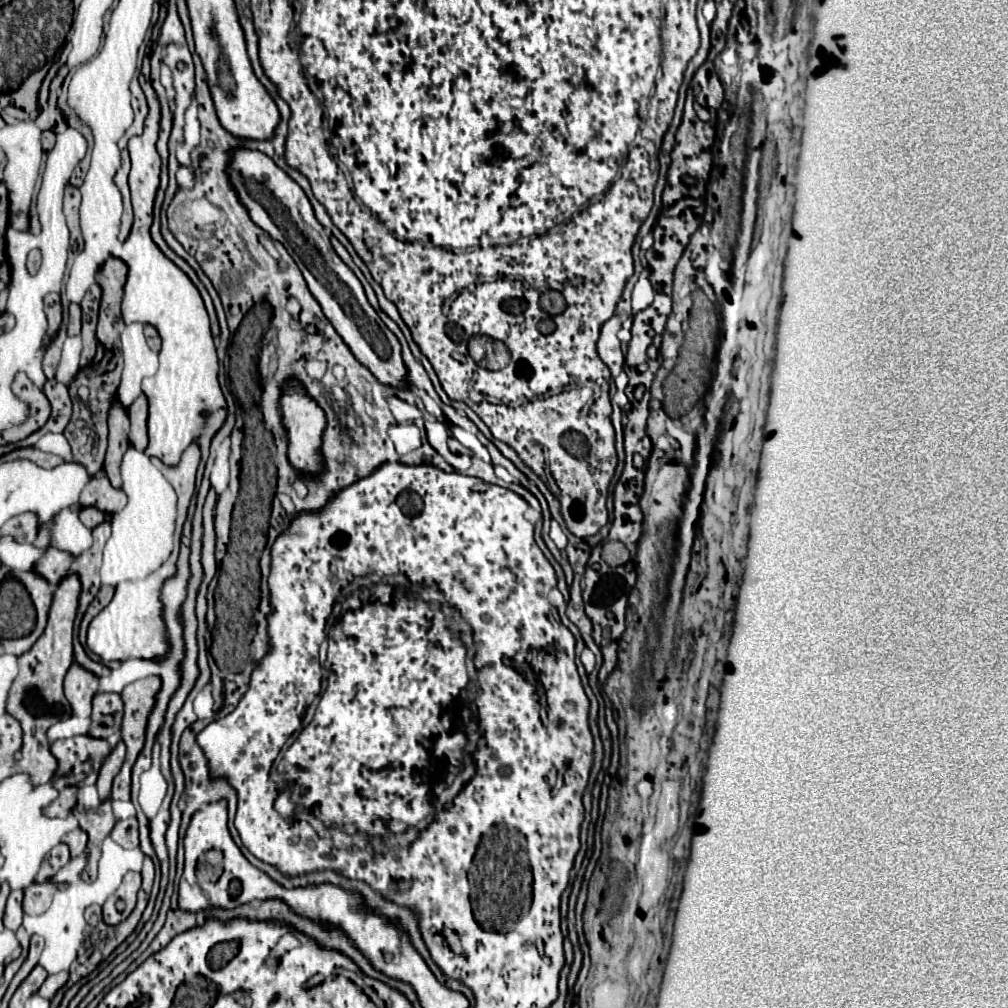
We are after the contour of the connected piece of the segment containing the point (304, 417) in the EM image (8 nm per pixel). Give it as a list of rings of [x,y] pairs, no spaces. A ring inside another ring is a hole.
[[[290,381],[284,389],[282,395],[282,413],[284,413],[284,427],[288,429],[288,457],[290,463],[298,471],[310,471],[310,473],[320,473],[322,471],[322,455],[320,455],[320,443],[322,443],[322,433],[326,427],[326,417],[324,411],[316,405],[314,399],[310,399],[304,391],[304,387],[298,381]]]

